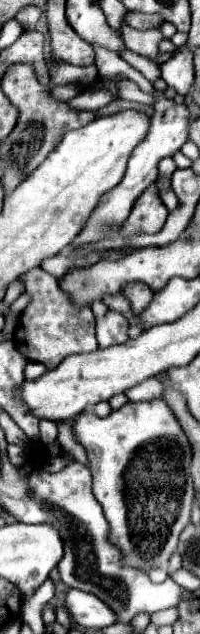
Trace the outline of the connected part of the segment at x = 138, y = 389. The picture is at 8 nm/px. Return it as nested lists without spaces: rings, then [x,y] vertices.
[[[151,378],[151,380],[145,380],[145,382],[137,384],[135,388],[129,388],[125,394],[131,402],[151,400],[151,398],[157,398],[157,396],[163,394],[163,384],[157,378]]]

